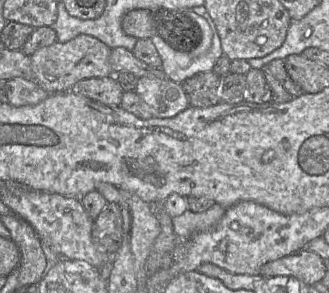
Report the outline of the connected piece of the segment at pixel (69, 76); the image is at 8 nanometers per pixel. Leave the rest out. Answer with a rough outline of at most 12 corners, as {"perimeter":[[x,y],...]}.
{"perimeter":[[89,35],[30,55],[49,94],[109,77],[112,48]]}

